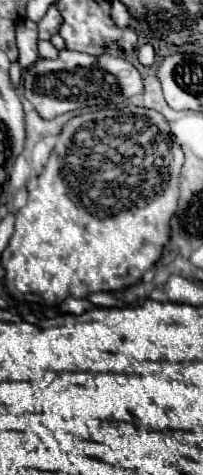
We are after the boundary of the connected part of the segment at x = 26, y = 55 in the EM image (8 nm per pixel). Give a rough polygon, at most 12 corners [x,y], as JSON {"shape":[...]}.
{"shape":[[22,20],[16,30],[22,70],[38,60],[38,26]]}

